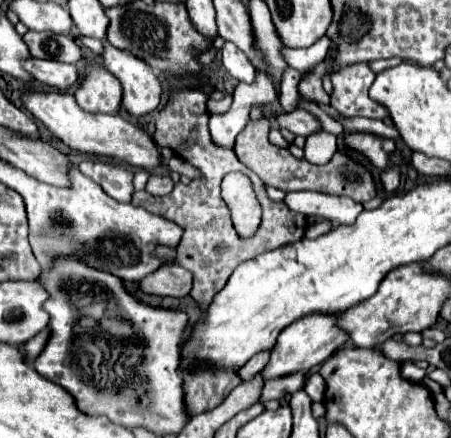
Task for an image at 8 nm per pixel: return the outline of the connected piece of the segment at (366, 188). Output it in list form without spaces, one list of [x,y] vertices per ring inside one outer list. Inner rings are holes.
[[[266,119],[258,123],[250,121],[248,127],[236,137],[236,143],[234,143],[236,157],[248,169],[252,169],[262,179],[264,185],[272,185],[282,191],[318,191],[328,195],[346,195],[358,203],[364,203],[376,197],[376,183],[372,177],[372,171],[368,171],[360,161],[350,157],[344,149],[338,149],[328,163],[314,165],[306,159],[296,159],[288,149],[272,145],[268,141],[268,129],[270,129],[270,123]]]

